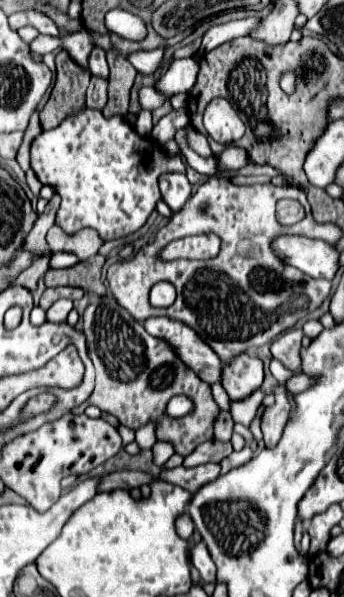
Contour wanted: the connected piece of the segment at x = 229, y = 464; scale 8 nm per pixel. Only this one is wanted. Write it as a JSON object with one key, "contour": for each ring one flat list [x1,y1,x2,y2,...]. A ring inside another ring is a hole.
{"contour":[[244,447,242,451,232,453,232,455,228,455,228,457,224,457,224,459,220,461,222,473,228,473,230,469,234,469,234,467,238,467,238,465,244,465,252,455,254,455,254,453,252,453,252,449,250,449,250,447]]}

